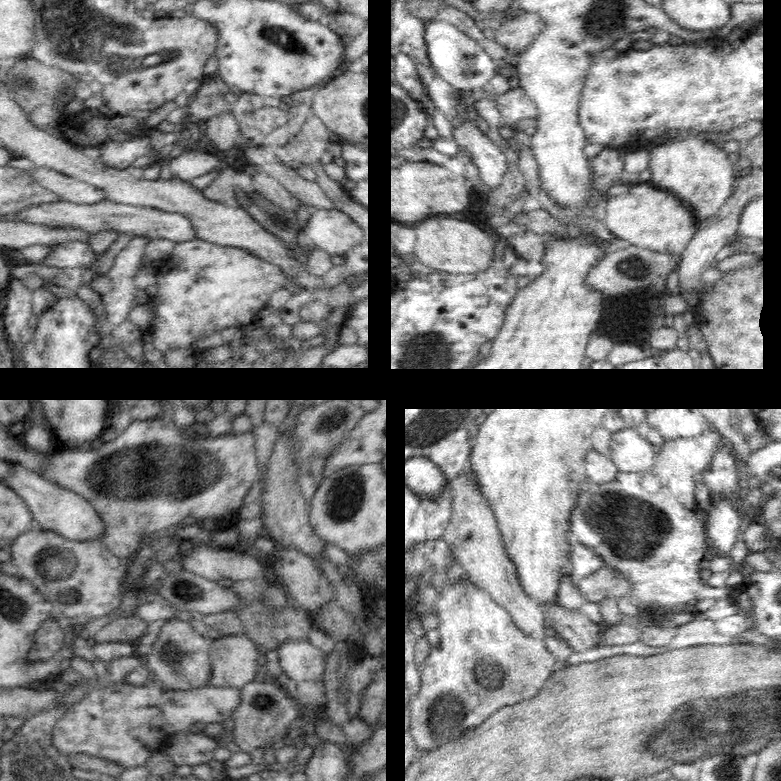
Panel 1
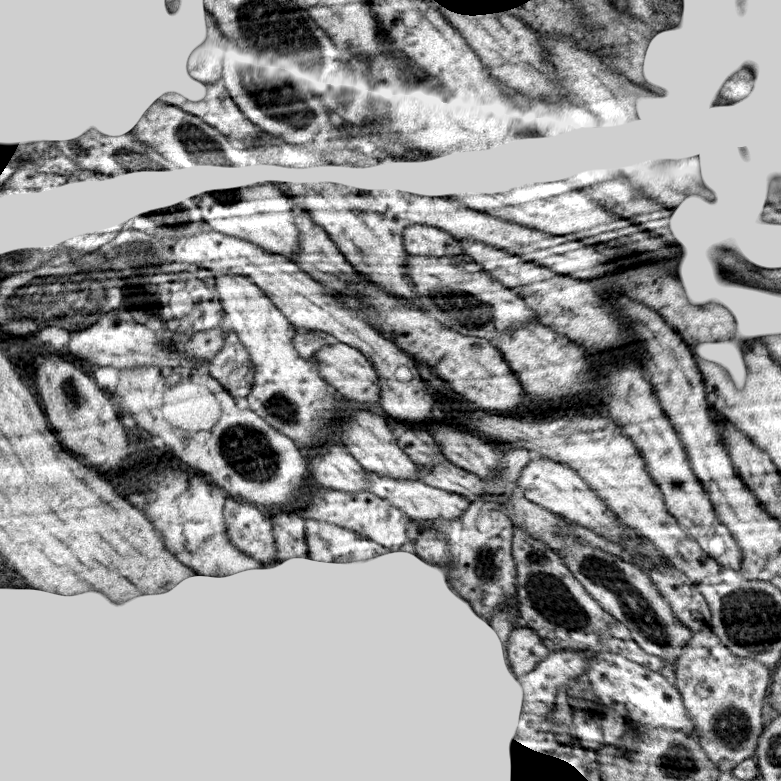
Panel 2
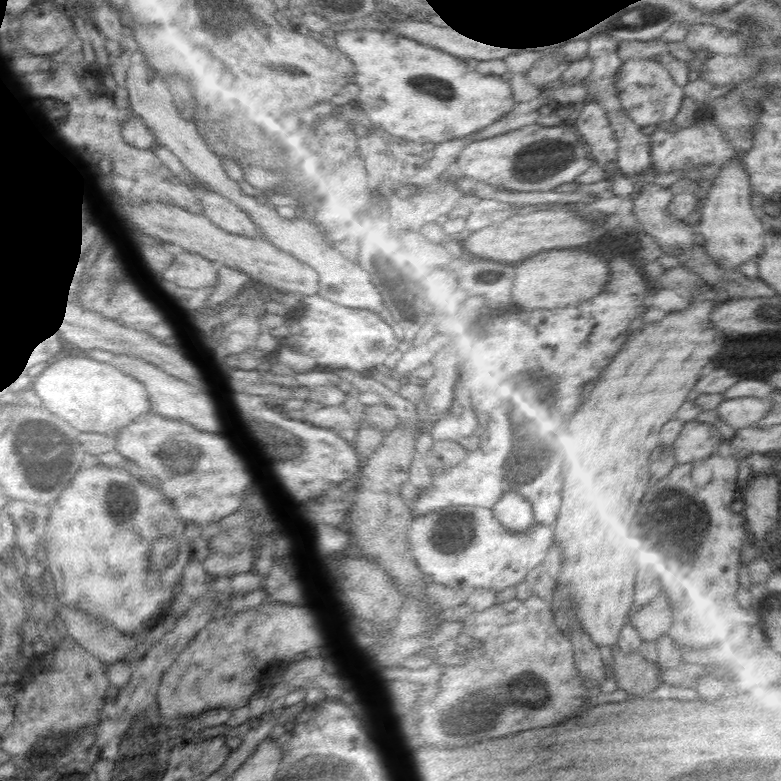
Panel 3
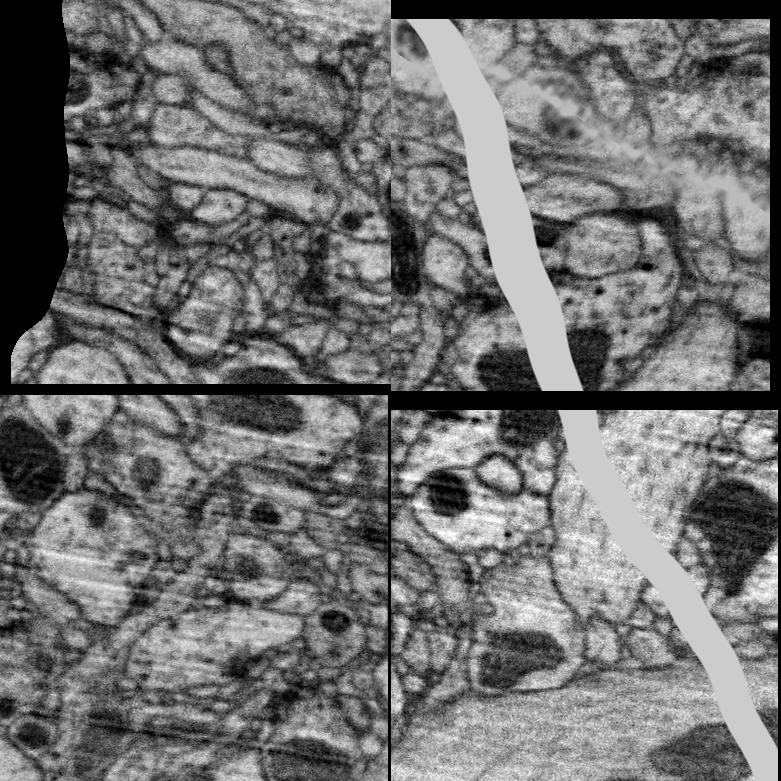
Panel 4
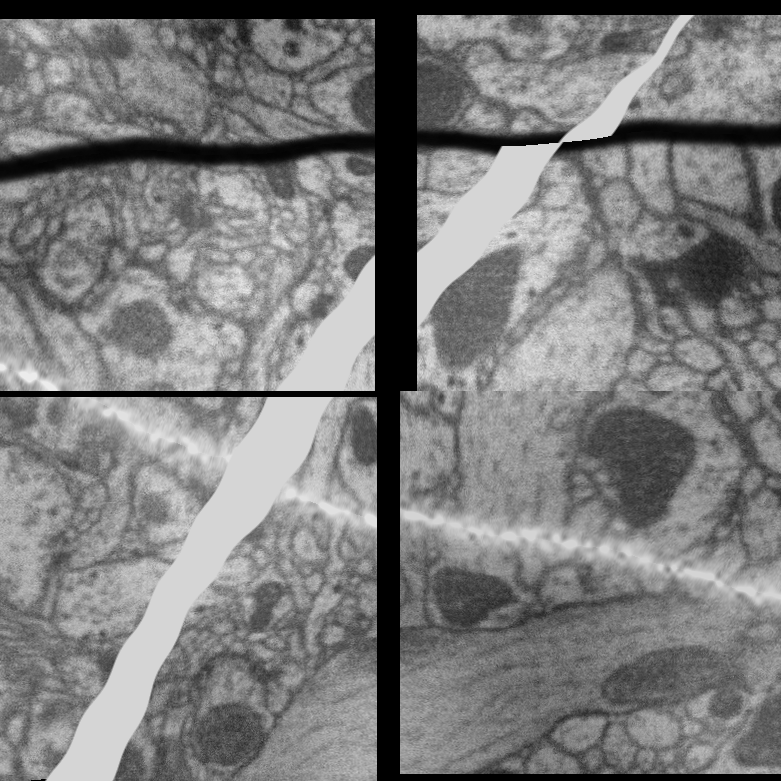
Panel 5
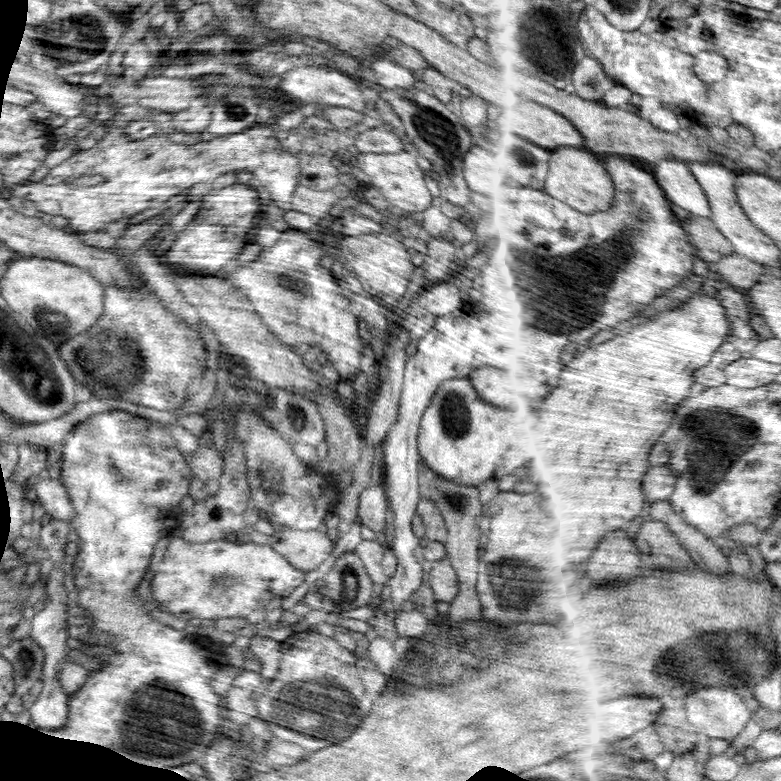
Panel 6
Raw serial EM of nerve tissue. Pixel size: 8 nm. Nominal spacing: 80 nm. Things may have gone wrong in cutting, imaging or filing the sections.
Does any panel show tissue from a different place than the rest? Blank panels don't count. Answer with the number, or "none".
2

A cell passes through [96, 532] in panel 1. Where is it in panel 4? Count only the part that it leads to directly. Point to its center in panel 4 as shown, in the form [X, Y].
[140, 402]

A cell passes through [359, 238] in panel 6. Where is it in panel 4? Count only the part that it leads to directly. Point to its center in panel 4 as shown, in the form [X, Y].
[351, 368]

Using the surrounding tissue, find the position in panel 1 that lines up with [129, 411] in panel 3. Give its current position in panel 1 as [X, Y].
[6, 522]

